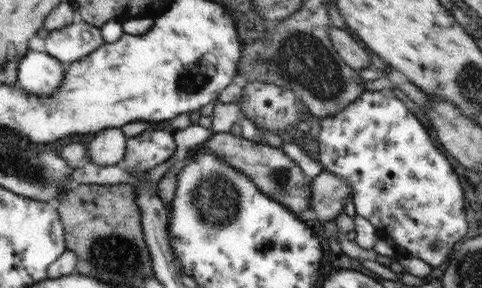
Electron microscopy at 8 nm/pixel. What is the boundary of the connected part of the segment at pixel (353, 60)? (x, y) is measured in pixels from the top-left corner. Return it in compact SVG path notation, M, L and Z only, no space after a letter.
M331 26L329 29L329 38L337 50L337 54L343 58L345 64L353 70L361 71L369 68L371 57L367 54L361 44L351 36L348 30L342 30L338 27Z

